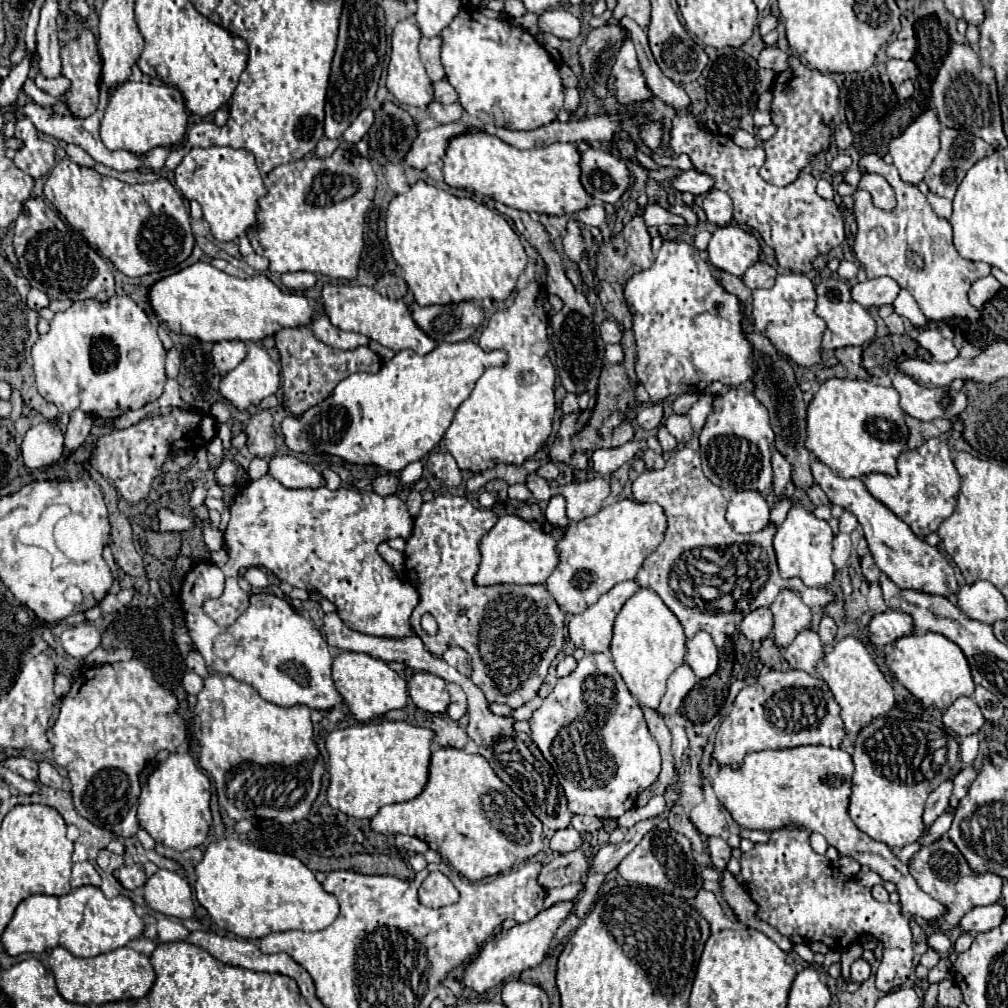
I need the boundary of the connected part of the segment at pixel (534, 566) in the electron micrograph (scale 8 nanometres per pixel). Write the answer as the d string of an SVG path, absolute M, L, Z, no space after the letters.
M503 514L479 542L481 564L473 582L477 586L543 584L557 566L555 536L561 536L561 528L555 528L551 534L543 534L537 524L529 524L513 514Z

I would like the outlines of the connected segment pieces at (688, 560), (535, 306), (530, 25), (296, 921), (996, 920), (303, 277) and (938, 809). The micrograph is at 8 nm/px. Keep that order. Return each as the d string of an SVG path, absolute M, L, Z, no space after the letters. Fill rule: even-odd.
M687 446L671 450L665 468L645 470L633 480L631 490L633 500L655 502L665 510L667 516L665 538L659 548L645 558L637 574L637 582L641 586L653 588L661 596L669 610L679 618L687 638L693 638L701 630L717 630L719 644L725 644L735 626L741 624L749 612L761 606L771 606L783 588L797 590L809 608L823 608L829 602L835 602L837 594L833 590L807 588L799 578L785 580L779 576L773 550L773 522L757 534L737 534L731 528L731 524L725 520L731 494L703 476L701 460L695 450ZM705 548L717 550L717 558L731 558L731 574L723 562L717 564L703 558Z
M531 282L525 290L517 292L511 308L503 312L495 312L489 318L485 330L479 336L479 346L485 352L503 350L507 354L507 362L501 368L489 368L477 380L473 394L457 408L453 422L445 432L445 448L455 458L461 470L483 472L499 462L523 464L541 448L541 444L551 434L553 416L555 416L555 398L553 398L555 368L547 356L549 342L547 342L547 314L543 310L543 300L545 300L543 288L537 282Z
M523 14L523 18L519 18L517 26L521 26L523 30L531 32L531 34L537 34L537 16L535 14Z
M225 838L209 844L203 854L203 860L195 866L195 874L195 896L199 904L209 912L209 916L219 928L229 930L239 938L265 938L273 932L287 930L317 932L331 926L339 914L337 900L321 888L313 872L299 858L289 854L275 854L239 838Z
M991 904L991 906L977 906L973 908L969 914L965 914L959 922L959 928L963 932L971 932L971 934L979 934L979 932L987 932L991 928L995 928L997 924L1001 924L1005 916L1005 910L1001 908L1001 904Z
M287 272L281 276L281 282L285 288L289 288L293 292L305 292L307 288L311 288L317 282L317 278L311 272Z
M945 780L939 788L935 788L929 798L927 798L927 804L925 804L925 814L923 814L923 824L925 828L929 828L947 808L949 804L949 796L951 796L951 780Z

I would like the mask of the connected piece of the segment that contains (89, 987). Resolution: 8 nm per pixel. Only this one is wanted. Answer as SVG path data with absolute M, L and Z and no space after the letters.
M57 946L49 954L49 968L57 980L57 990L67 1002L75 1004L107 1004L115 1000L137 1000L145 998L155 984L155 970L151 960L133 948L117 948L113 952L95 958L77 958L65 948Z

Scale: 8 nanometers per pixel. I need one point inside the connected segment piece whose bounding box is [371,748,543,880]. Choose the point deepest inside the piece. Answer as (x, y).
(447, 814)

